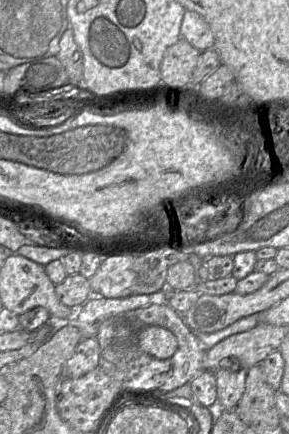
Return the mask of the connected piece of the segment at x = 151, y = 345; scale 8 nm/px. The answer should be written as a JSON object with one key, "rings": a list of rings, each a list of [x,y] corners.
{"rings":[[[159,326],[141,329],[137,334],[137,344],[142,351],[160,360],[172,357],[178,347],[175,335]]]}

